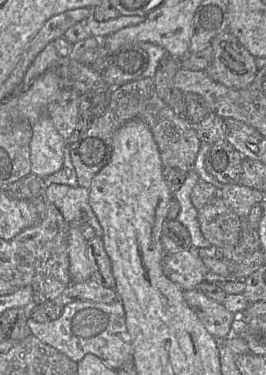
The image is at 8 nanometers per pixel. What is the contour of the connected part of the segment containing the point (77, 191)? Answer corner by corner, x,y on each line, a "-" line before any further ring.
50,184
46,186
45,195
59,209
67,223
87,223
98,237
103,237
103,229
89,204
89,189

